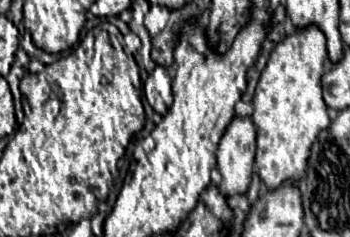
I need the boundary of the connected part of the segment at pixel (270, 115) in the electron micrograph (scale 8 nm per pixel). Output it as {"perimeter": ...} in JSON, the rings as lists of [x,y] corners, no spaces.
{"perimeter":[[[306,27],[280,41],[260,73],[252,121],[258,127],[256,169],[268,191],[278,189],[284,181],[292,181],[296,187],[300,185],[306,175],[312,143],[318,139],[318,133],[330,125],[328,107],[322,99],[322,69],[326,57],[324,33],[318,27]]]}

